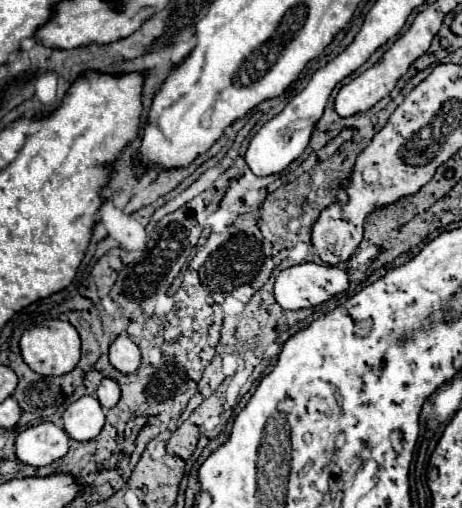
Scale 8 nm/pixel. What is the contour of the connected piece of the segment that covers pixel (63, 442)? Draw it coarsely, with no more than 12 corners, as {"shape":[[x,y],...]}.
{"shape":[[54,422],[18,434],[16,456],[48,466],[70,448]]}

